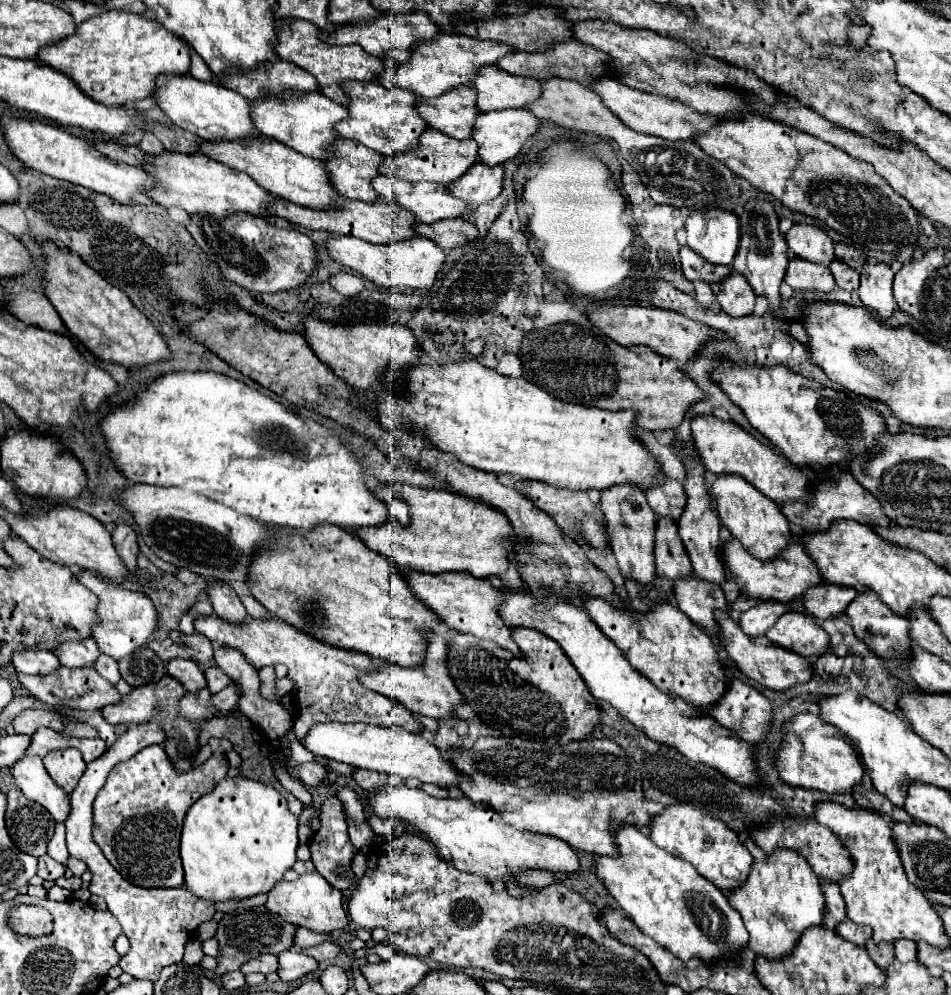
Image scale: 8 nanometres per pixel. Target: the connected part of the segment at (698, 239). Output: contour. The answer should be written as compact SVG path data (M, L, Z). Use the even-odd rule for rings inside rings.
M724 210L696 212L688 216L686 232L688 246L698 256L708 260L710 264L726 264L726 266L732 264L740 246L740 224L736 214Z

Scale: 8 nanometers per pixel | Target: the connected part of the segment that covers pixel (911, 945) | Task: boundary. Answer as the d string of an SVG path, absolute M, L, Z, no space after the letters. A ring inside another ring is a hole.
M896 940L894 942L894 950L896 950L896 960L900 962L916 962L918 956L918 948L916 948L916 942L912 940Z

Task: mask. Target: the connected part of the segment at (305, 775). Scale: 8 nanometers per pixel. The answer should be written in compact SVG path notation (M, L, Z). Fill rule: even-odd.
M306 762L306 764L298 764L294 766L294 778L300 780L306 788L318 788L324 782L324 768L320 764L314 762Z

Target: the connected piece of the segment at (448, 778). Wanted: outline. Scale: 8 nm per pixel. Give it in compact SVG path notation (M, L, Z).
M328 722L316 724L304 738L304 748L308 748L316 756L324 756L336 762L344 762L356 768L366 768L384 774L398 774L400 778L414 776L420 782L432 782L440 788L458 788L456 772L452 772L452 764L442 758L440 750L430 744L424 736L406 732L404 728L386 728L386 726L370 726L370 724L342 724Z

